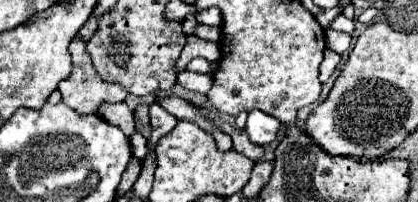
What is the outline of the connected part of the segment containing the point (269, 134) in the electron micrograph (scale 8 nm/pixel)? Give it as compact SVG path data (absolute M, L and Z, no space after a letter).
M251 111L249 119L247 119L247 133L251 137L251 141L257 141L257 145L269 145L277 139L281 129L281 123L263 113L263 111Z

